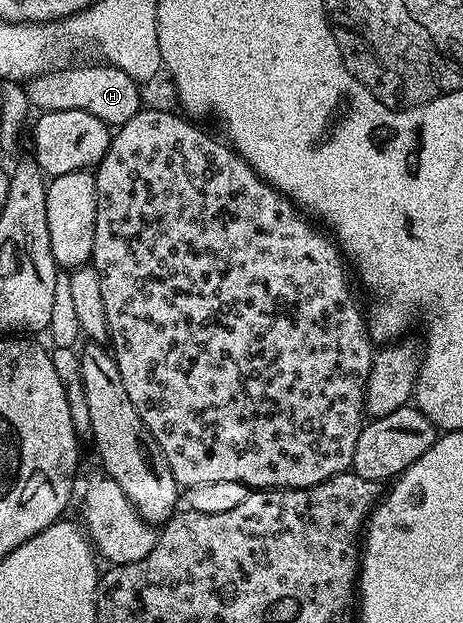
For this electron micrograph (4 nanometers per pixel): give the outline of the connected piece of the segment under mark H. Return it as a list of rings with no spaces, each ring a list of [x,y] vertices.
[[[97,62],[86,64],[83,68],[75,66],[59,67],[57,72],[45,72],[36,78],[25,81],[24,87],[29,107],[39,112],[52,110],[84,110],[84,114],[96,114],[100,122],[111,126],[121,126],[140,111],[138,104],[139,81],[133,80],[115,64]]]

